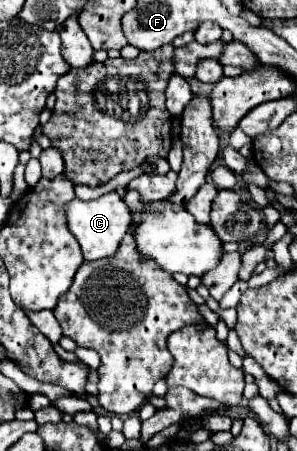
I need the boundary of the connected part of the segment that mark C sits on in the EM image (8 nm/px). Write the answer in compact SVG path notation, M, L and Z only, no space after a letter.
M109 192L87 202L75 198L73 202L69 202L69 206L65 206L65 214L67 214L67 226L71 234L77 238L85 260L99 260L113 256L119 248L119 242L123 240L123 236L131 226L129 206L117 192Z

